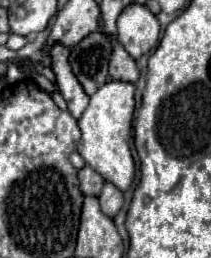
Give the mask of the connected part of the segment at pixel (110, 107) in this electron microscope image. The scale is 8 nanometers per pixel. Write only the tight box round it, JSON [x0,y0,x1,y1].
[77,82,135,192]

